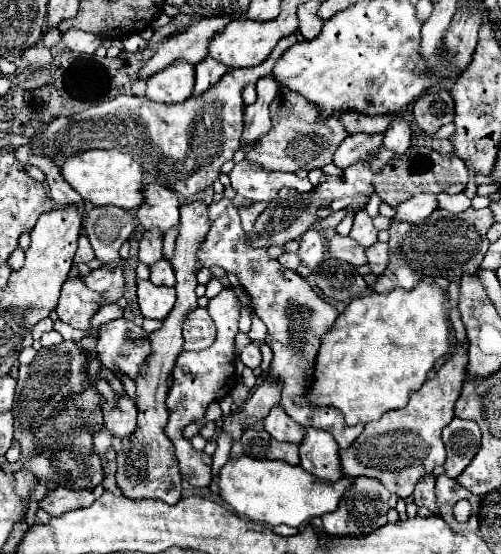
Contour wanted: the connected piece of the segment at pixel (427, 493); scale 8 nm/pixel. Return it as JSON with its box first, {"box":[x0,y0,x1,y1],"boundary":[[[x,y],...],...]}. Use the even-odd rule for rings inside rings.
{"box":[413,475,437,513],"boundary":[[[425,475],[419,485],[413,491],[415,497],[415,505],[423,505],[427,507],[431,513],[437,513],[437,499],[435,499],[435,477],[433,475]]]}

